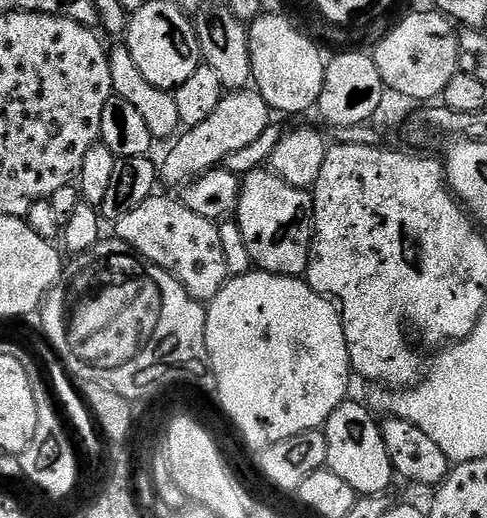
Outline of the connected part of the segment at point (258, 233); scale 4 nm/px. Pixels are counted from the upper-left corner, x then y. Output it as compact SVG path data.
M269 168L253 169L247 177L241 178L236 222L253 264L263 272L280 274L284 277L303 276L310 263L310 246L314 232L314 198L307 190L292 187L280 179Z

